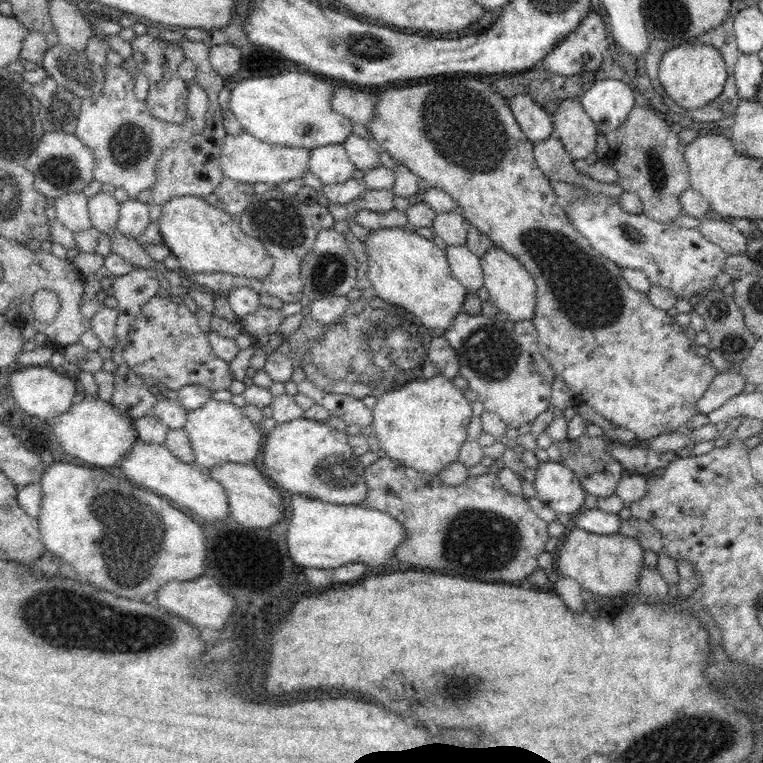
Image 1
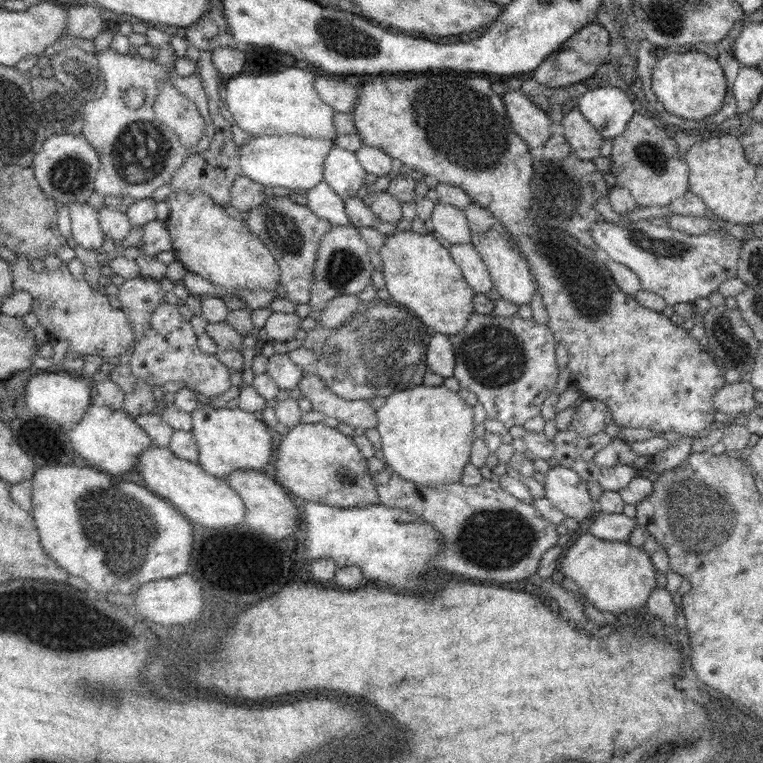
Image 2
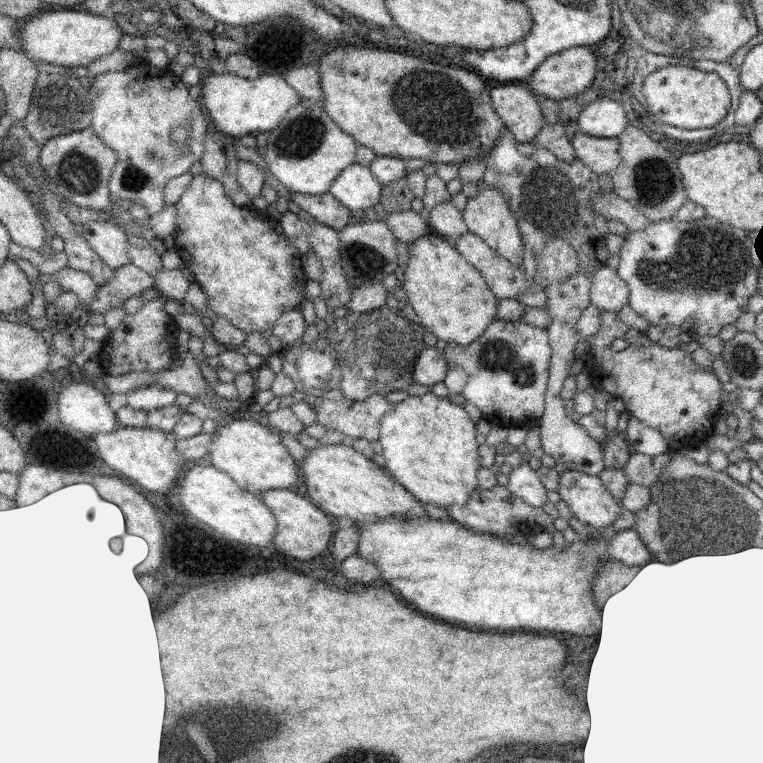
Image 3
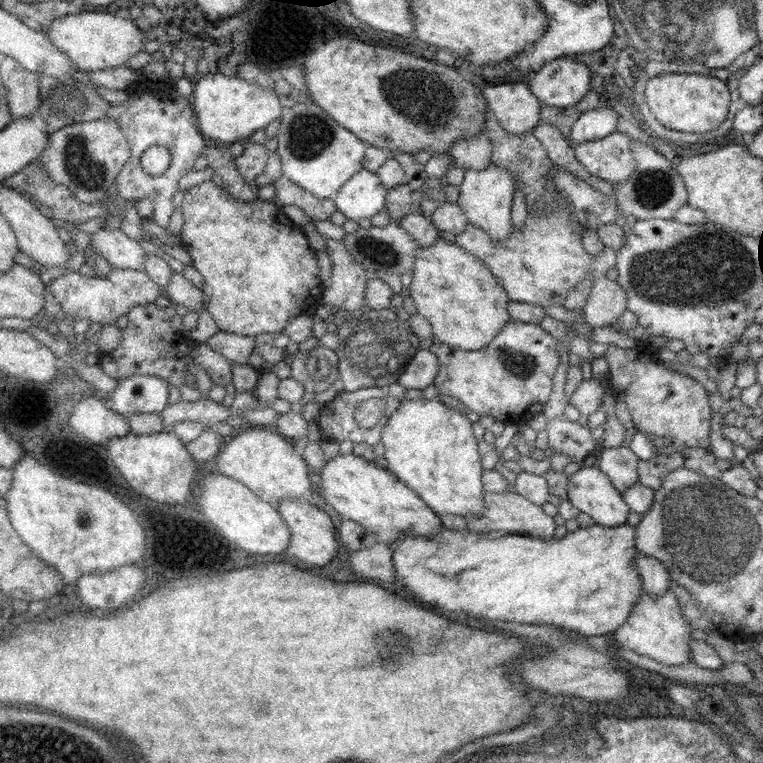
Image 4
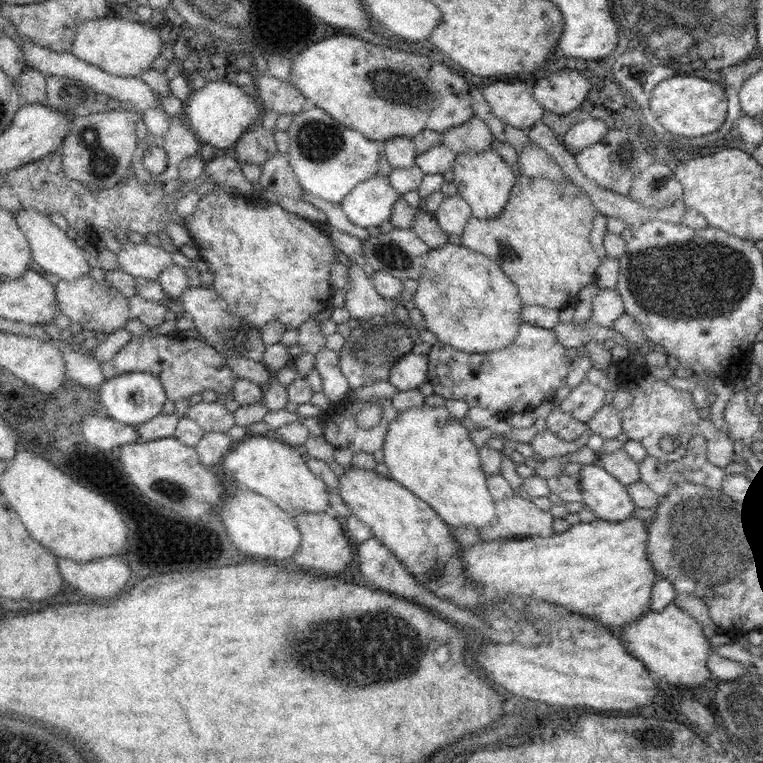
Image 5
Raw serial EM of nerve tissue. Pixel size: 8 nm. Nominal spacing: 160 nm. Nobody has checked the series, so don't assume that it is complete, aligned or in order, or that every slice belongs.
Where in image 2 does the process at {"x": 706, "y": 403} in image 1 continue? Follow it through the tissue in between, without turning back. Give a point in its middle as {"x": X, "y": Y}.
{"x": 732, "y": 399}

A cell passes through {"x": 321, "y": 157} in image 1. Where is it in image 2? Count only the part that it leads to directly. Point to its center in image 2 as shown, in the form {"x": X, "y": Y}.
{"x": 341, "y": 170}

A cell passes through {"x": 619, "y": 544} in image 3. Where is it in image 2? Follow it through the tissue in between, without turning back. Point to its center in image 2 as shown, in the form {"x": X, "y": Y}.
{"x": 618, "y": 527}

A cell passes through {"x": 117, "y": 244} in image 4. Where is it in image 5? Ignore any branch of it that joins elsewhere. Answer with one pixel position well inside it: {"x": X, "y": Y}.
{"x": 145, "y": 262}

